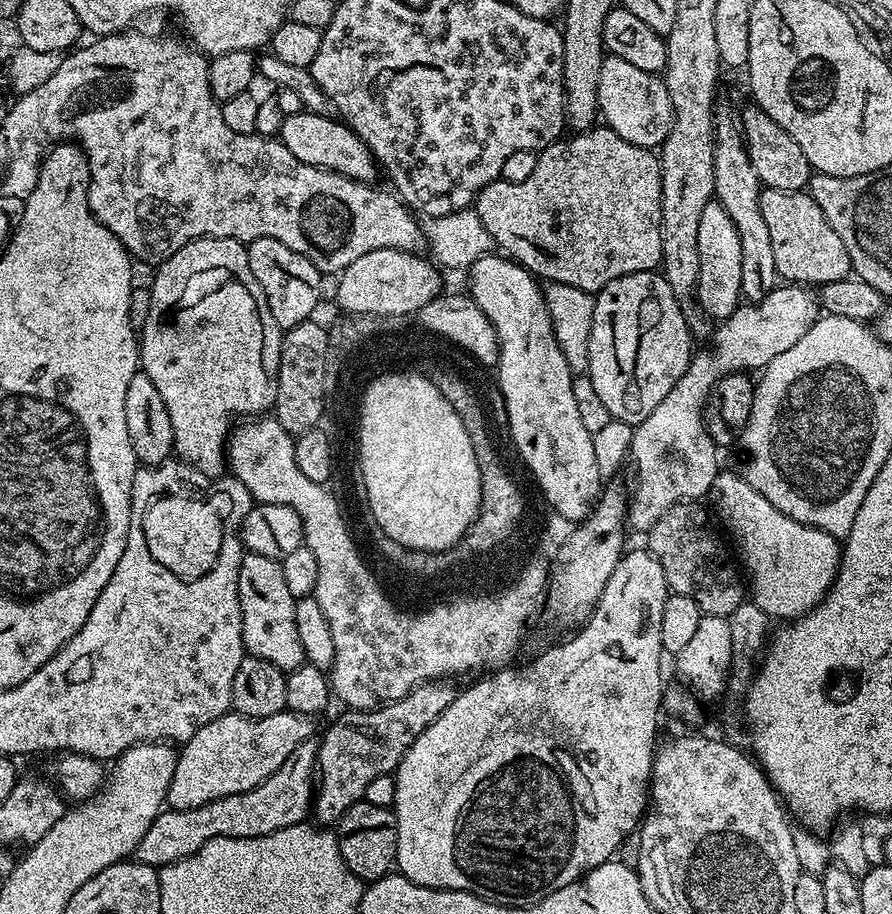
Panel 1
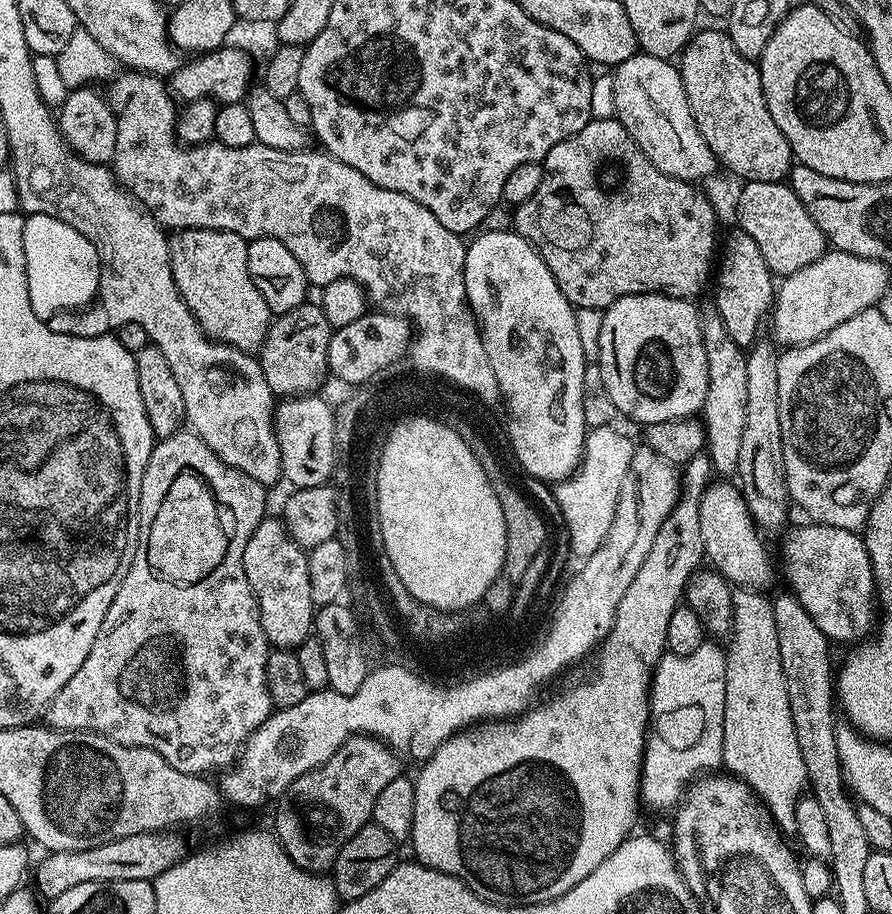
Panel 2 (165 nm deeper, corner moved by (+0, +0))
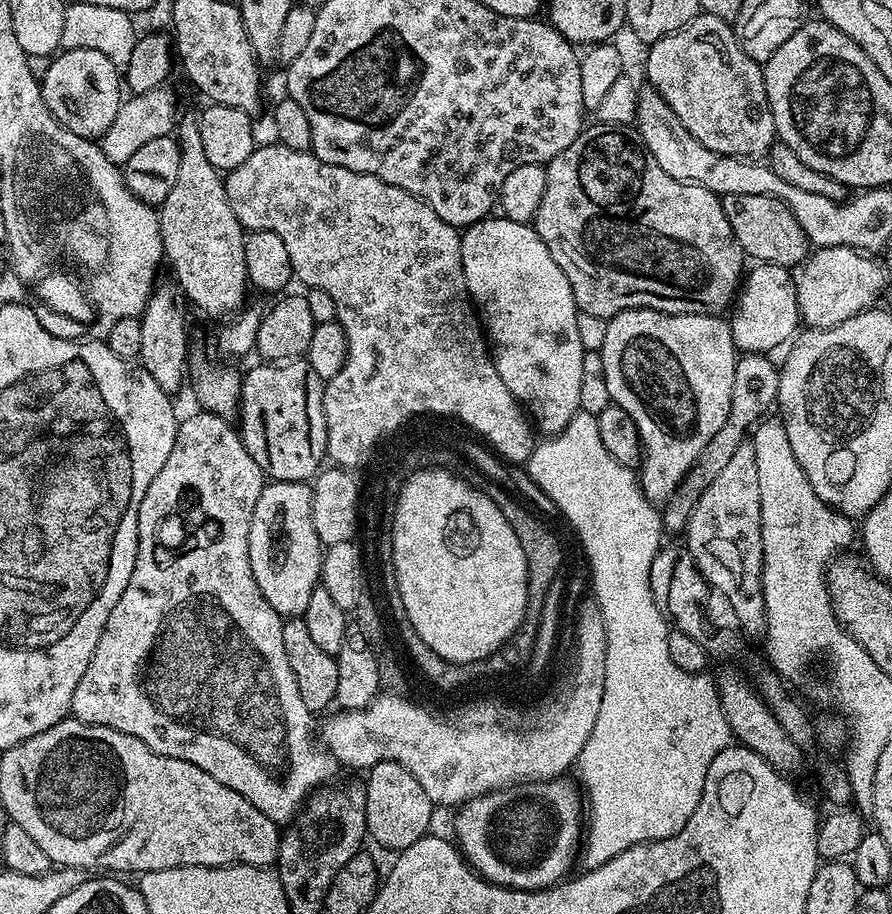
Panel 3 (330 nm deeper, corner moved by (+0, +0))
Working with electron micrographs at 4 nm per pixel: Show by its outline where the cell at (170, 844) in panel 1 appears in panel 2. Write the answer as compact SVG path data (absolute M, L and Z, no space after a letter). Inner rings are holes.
M176 830L163 832L143 832L130 834L126 838L118 838L106 842L102 846L94 846L90 850L62 850L61 852L48 852L45 860L36 868L36 884L40 887L39 895L51 898L58 894L66 894L73 886L82 886L82 882L110 882L111 880L150 880L155 881L170 866L184 859L186 849L181 833Z

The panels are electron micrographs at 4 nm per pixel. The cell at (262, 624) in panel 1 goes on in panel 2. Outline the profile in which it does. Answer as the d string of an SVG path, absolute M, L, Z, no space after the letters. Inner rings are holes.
M265 518L254 530L244 551L246 578L260 605L260 621L273 649L294 650L314 632L314 605L310 598L308 554L288 534L283 519Z

